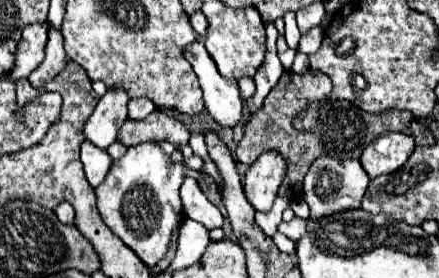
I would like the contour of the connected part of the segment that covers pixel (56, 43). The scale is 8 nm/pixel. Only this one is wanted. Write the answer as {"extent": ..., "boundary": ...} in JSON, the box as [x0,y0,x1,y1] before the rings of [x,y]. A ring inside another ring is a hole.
{"extent":[28,26,68,88],"boundary":[[[50,26],[48,44],[46,44],[46,58],[28,76],[28,82],[34,88],[42,88],[46,82],[50,82],[56,74],[60,74],[64,70],[66,62],[68,62],[68,58],[66,58],[66,52],[64,52],[64,36],[62,36],[62,32],[58,32],[56,28]]]}

